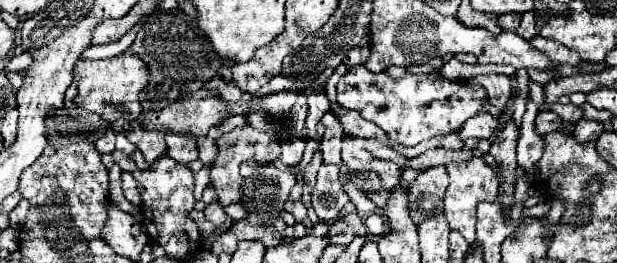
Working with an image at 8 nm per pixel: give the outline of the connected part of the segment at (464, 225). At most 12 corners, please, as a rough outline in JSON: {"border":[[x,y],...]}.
{"border":[[482,160],[448,164],[444,214],[468,244],[476,206],[494,202],[498,180]]}

